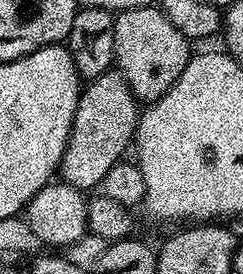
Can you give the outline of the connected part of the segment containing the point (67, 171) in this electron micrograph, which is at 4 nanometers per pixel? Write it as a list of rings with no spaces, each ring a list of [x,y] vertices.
[[[109,70],[87,81],[74,114],[72,133],[62,154],[59,179],[81,190],[99,189],[106,178],[106,170],[121,163],[125,150],[134,143],[137,123],[138,101],[121,72]]]

